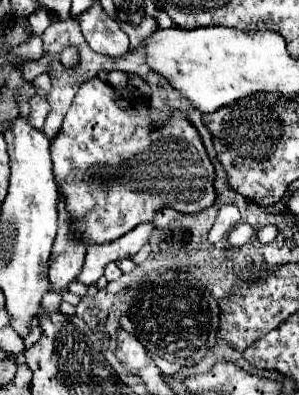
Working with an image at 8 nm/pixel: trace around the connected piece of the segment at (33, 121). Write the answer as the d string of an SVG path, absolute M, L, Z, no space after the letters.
M36 94L36 96L34 96L34 100L30 102L30 116L28 116L28 124L30 124L32 128L42 130L44 120L46 120L46 116L48 116L48 110L50 110L50 106L48 106L46 98L38 98L38 94Z

